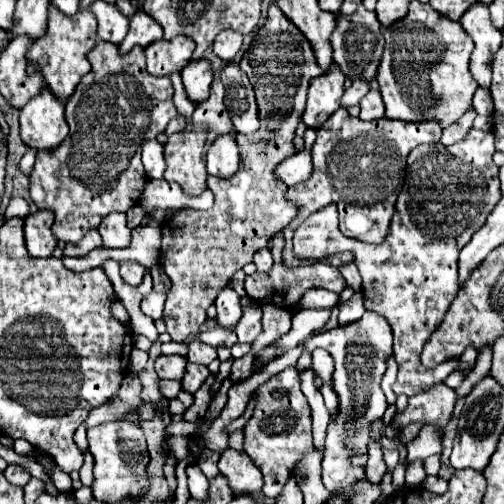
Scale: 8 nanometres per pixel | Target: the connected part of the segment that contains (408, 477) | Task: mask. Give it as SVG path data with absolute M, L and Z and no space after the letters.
M414 461L406 467L405 482L408 486L418 486L424 482L427 475L422 461Z

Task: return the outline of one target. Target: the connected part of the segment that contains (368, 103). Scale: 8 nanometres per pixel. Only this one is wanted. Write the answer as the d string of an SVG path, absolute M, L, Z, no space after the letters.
M372 89L362 101L360 101L360 119L372 121L384 117L384 103L380 99L380 91Z

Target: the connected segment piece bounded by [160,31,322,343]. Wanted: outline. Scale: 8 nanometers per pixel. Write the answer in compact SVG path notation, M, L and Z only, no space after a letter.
M262 33L248 47L240 67L254 85L262 127L252 135L236 135L240 145L240 169L236 175L228 179L208 177L208 189L216 197L210 211L182 209L162 225L160 265L172 281L162 319L172 341L180 343L198 333L206 321L206 309L214 303L220 287L250 263L254 253L266 247L272 235L282 231L296 215L296 207L284 199L286 185L272 175L272 167L294 155L292 139L304 113L308 83L322 73L316 55L300 33Z

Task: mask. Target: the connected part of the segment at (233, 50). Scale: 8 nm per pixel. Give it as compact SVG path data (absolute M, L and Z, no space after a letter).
M226 29L226 31L220 31L214 39L214 53L224 59L224 61L232 61L236 57L236 53L240 51L242 47L242 35L232 31L232 29Z

